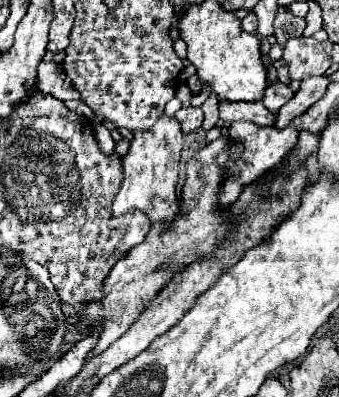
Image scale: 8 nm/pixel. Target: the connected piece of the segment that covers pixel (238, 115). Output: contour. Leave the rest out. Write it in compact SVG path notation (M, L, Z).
M218 99L218 109L220 109L220 119L224 123L254 121L260 125L274 125L276 121L274 113L270 113L262 103L230 103Z

